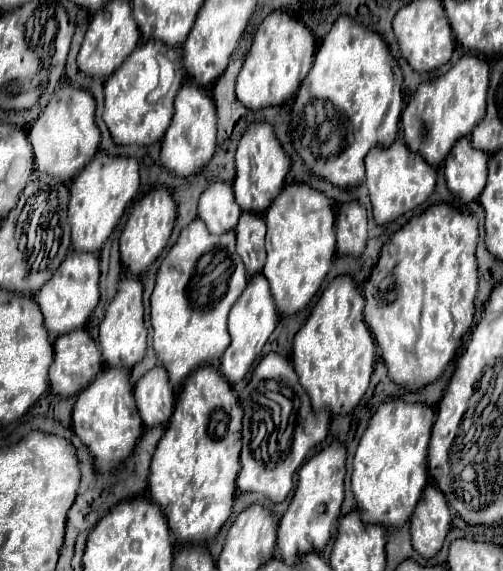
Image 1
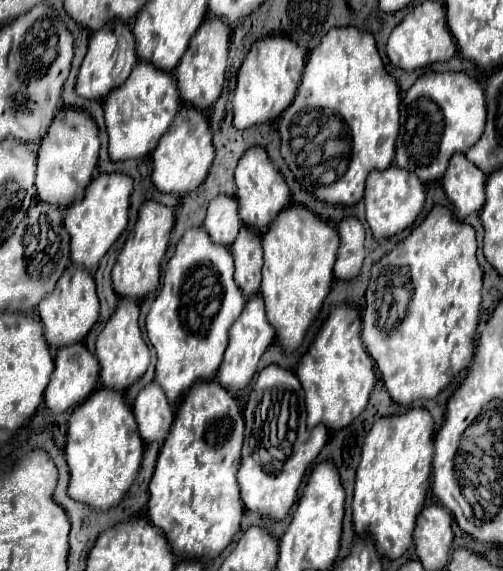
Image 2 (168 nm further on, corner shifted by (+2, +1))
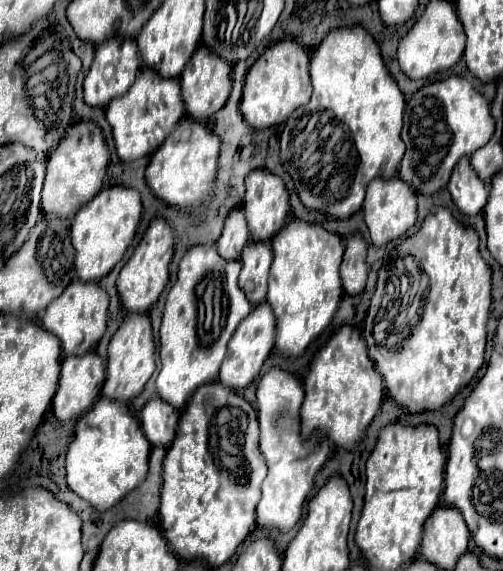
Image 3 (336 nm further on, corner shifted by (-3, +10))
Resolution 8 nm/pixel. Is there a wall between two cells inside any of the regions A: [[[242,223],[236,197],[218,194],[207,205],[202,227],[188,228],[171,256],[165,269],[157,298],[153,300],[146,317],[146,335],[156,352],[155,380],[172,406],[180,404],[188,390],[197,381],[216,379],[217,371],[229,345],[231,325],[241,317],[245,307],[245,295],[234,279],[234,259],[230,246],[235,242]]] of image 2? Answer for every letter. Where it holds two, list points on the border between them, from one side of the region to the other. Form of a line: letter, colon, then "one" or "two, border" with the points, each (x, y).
A: two, border (202, 227), (216, 243), (229, 247)

